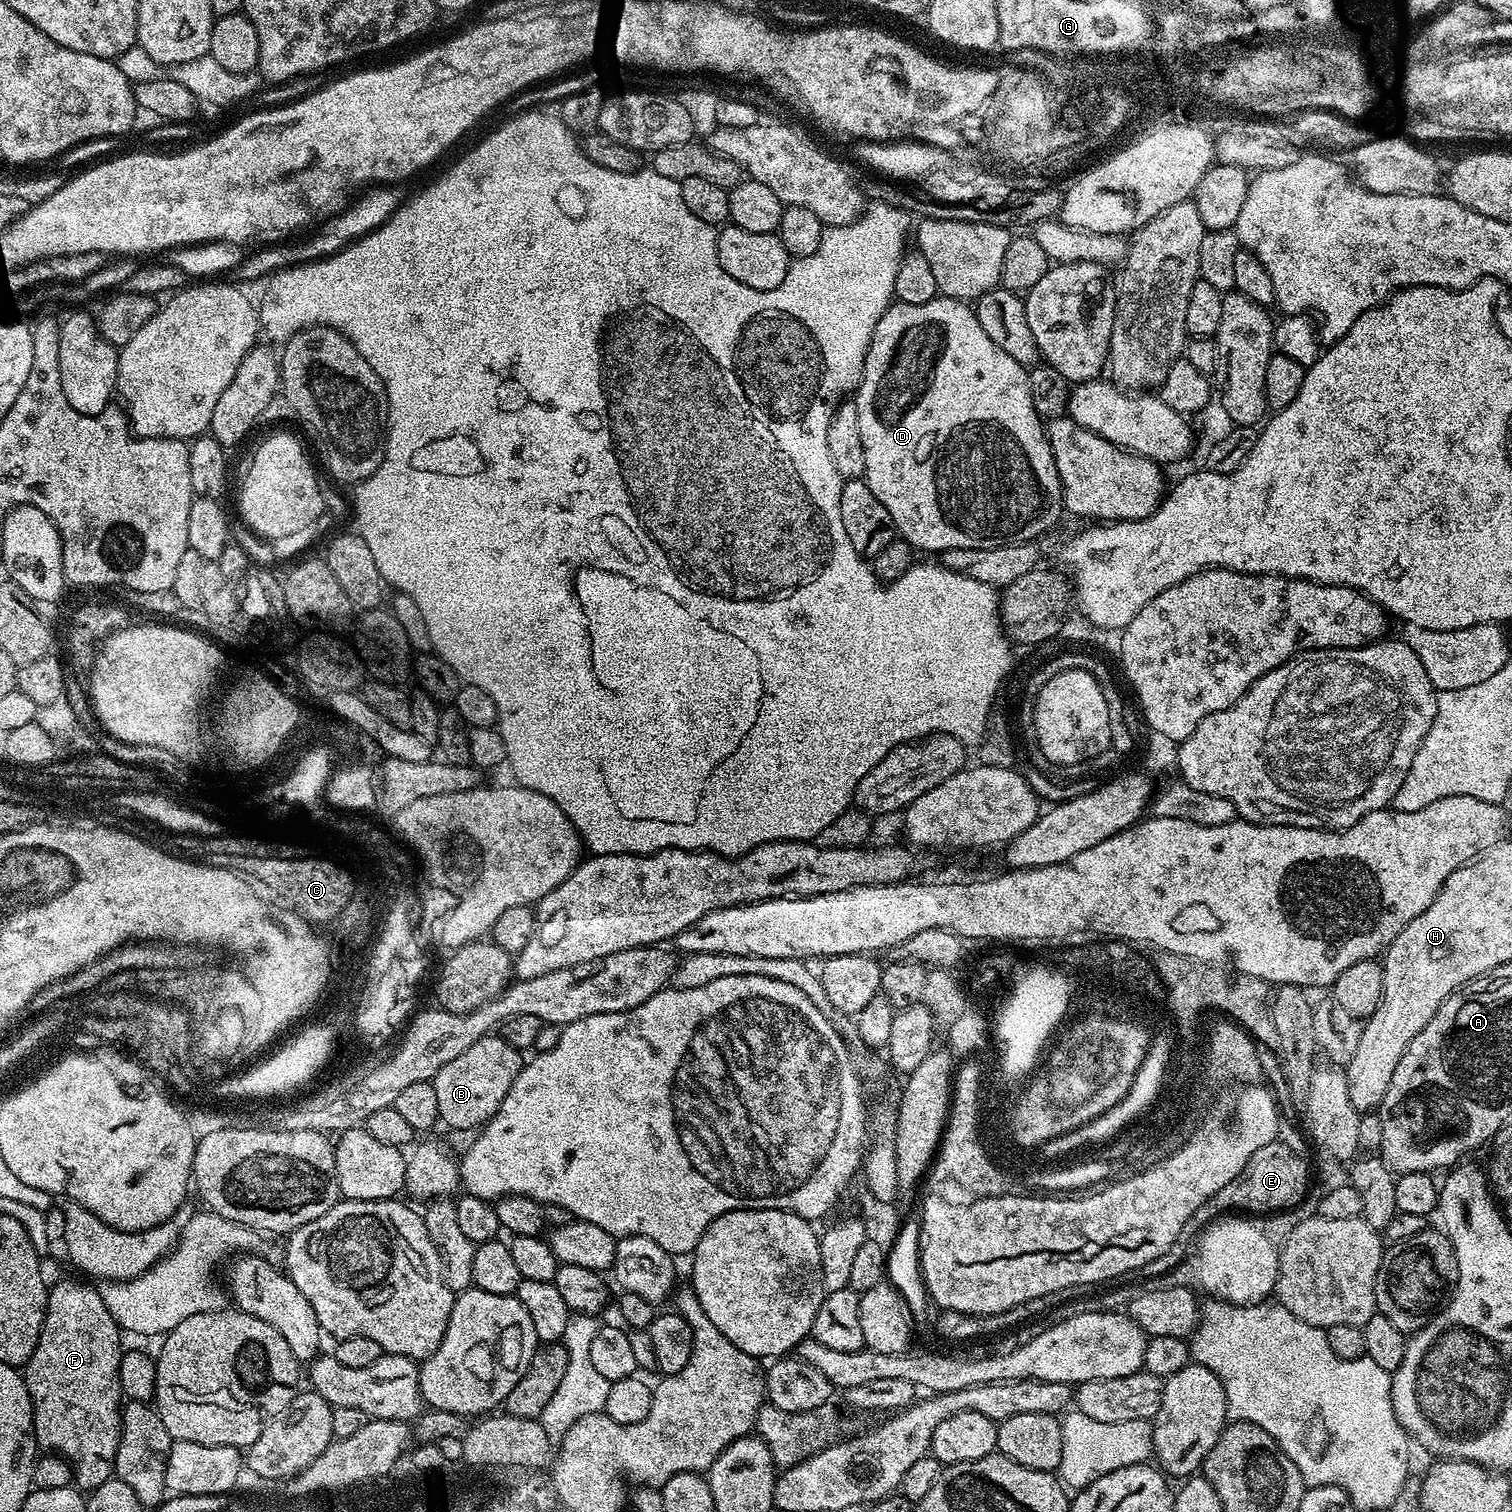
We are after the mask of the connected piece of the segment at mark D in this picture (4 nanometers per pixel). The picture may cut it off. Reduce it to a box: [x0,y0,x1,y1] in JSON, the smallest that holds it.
[854,296,1066,554]

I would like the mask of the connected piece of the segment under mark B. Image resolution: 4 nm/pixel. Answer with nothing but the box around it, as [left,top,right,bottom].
[431,1034,522,1130]

